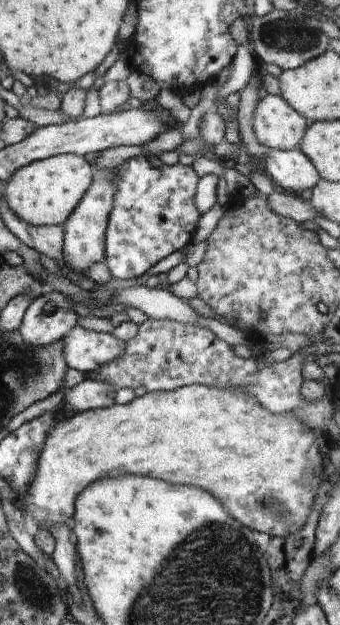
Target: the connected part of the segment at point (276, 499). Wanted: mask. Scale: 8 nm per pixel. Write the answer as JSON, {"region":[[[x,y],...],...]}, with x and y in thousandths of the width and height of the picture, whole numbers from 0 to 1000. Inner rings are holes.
{"region":[[[597,616],[541,618],[506,626],[435,627],[424,634],[403,635],[371,646],[335,645],[315,653],[282,653],[274,656],[224,659],[209,669],[194,672],[168,672],[162,685],[138,696],[126,712],[121,730],[115,731],[112,750],[103,760],[103,770],[91,776],[88,786],[76,794],[47,794],[65,797],[79,810],[79,818],[94,821],[100,832],[118,845],[135,845],[156,837],[200,837],[224,821],[226,792],[238,789],[262,774],[274,774],[300,765],[329,765],[341,760],[441,760],[465,766],[488,766],[494,773],[512,776],[576,778],[600,786],[618,787],[656,808],[656,813],[712,840],[788,853],[803,859],[838,861],[850,856],[871,854],[894,843],[909,829],[918,805],[929,798],[929,786],[941,776],[941,760],[950,754],[947,733],[953,718],[947,707],[938,706],[932,694],[903,682],[885,670],[868,669],[856,661],[806,661],[782,654],[735,627],[712,621],[638,621]]]}

